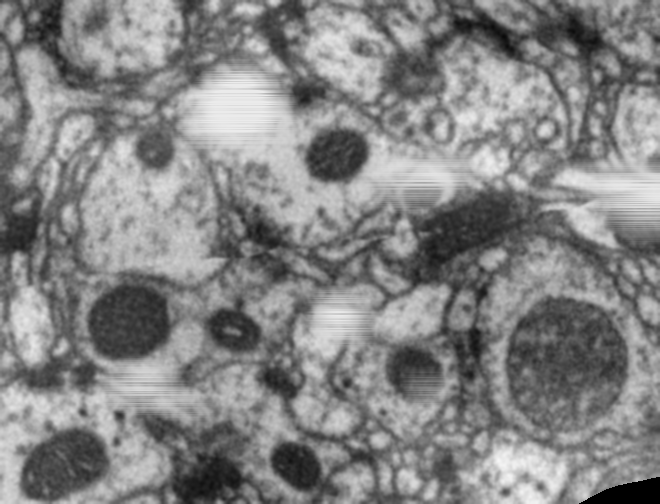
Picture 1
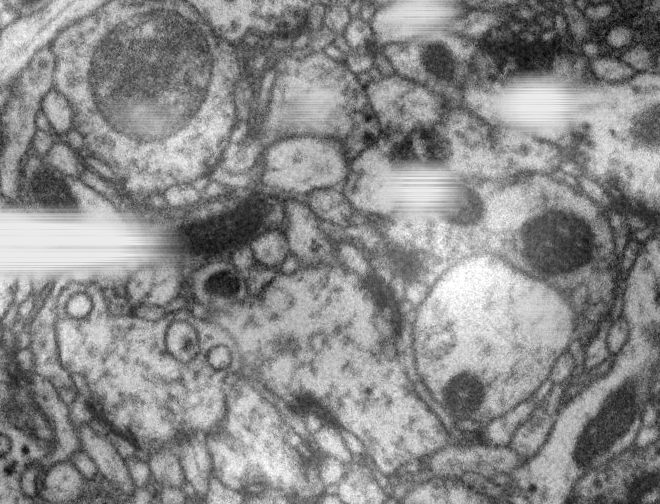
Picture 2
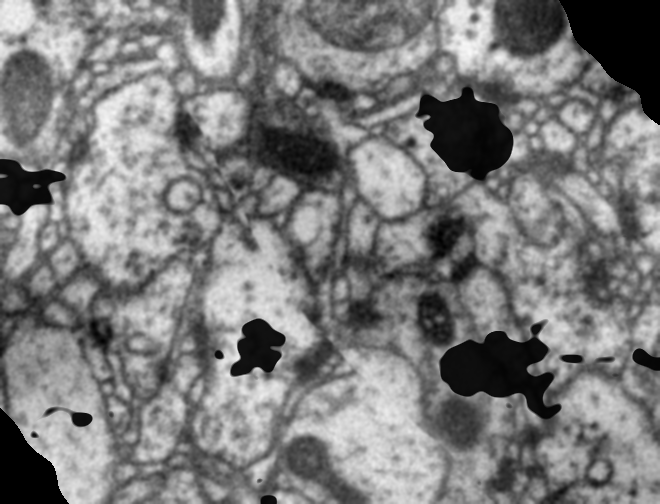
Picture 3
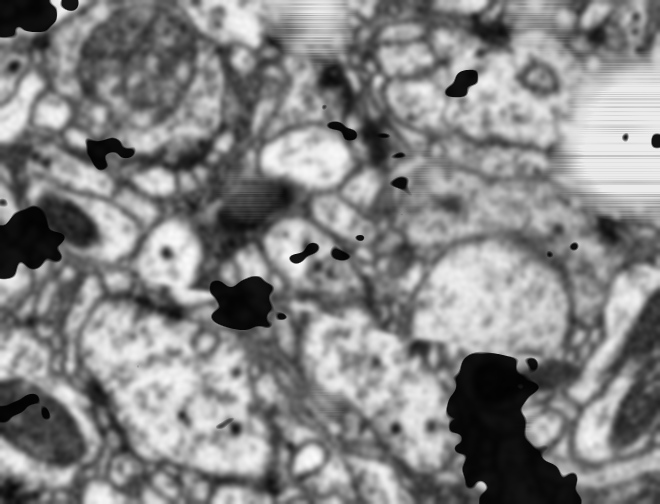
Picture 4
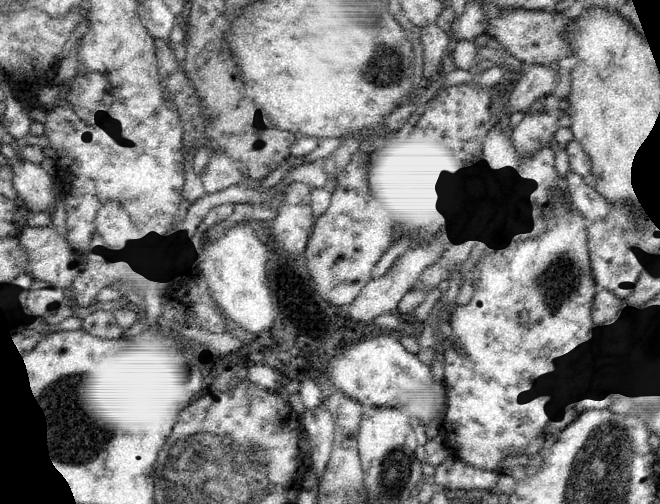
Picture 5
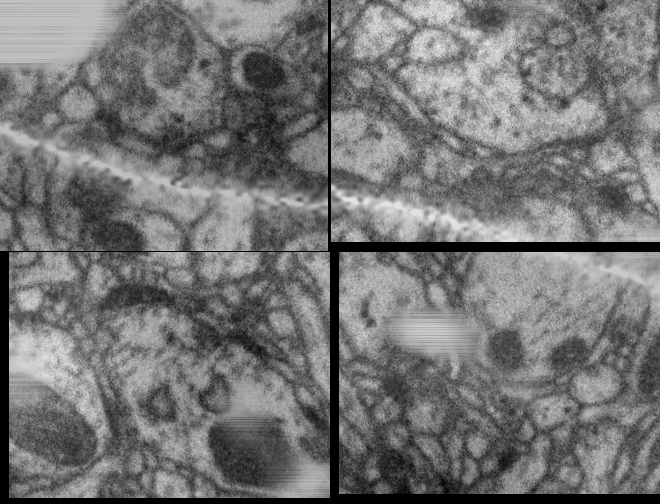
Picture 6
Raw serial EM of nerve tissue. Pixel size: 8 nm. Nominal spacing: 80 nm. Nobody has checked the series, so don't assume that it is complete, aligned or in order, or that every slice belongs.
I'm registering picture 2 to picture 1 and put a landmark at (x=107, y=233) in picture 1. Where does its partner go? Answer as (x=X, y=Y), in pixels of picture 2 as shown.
(x=527, y=333)

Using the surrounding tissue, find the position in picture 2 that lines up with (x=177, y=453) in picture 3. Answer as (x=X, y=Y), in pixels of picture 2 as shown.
(x=395, y=492)

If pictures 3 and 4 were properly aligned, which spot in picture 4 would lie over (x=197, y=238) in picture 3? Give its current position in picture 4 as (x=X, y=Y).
(x=246, y=357)

